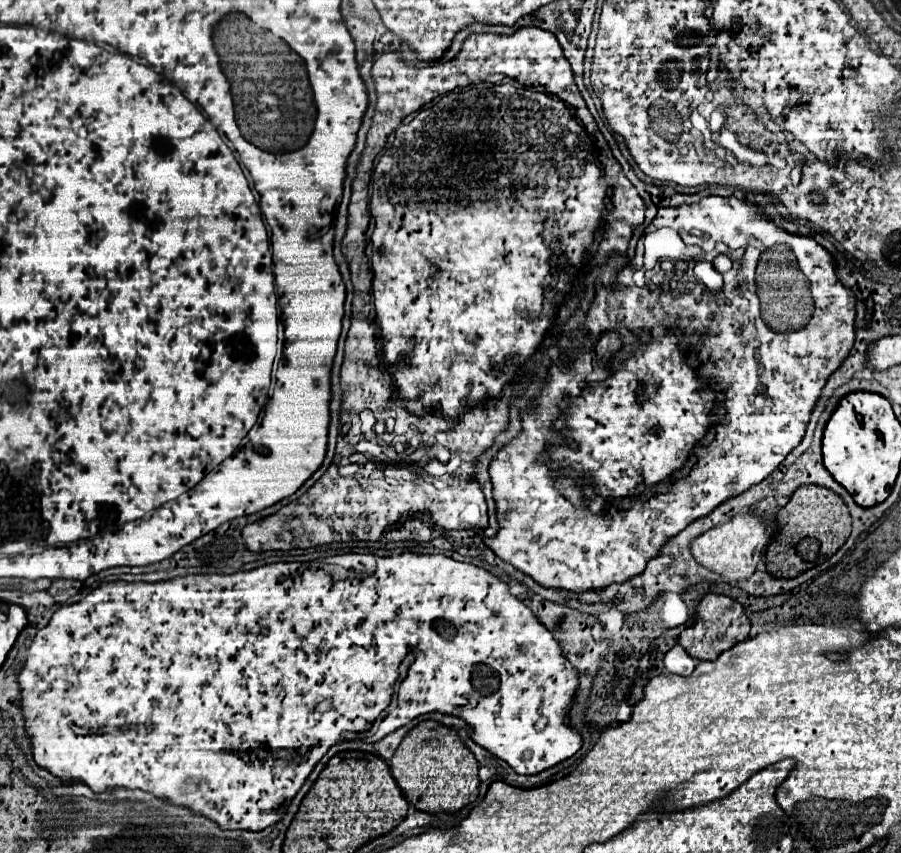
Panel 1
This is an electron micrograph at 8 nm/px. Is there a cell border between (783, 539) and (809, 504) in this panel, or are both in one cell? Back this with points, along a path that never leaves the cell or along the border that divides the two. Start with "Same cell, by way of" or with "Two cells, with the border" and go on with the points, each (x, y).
Same cell, by way of (793, 520)

